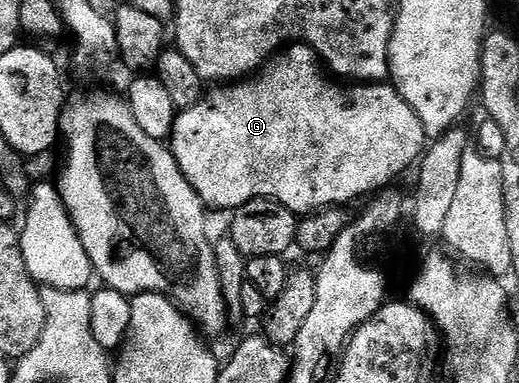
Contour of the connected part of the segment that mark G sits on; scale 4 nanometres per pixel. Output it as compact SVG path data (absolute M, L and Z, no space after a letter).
M294 42L284 50L278 51L260 69L259 74L252 78L242 79L240 82L229 82L224 86L214 88L217 89L214 92L212 89L208 94L202 96L201 101L195 106L178 111L171 137L171 151L173 157L179 162L179 170L183 170L187 182L191 182L195 194L199 194L199 198L209 210L213 210L213 208L236 210L253 200L274 200L298 214L312 214L318 210L332 209L334 206L349 206L352 200L357 200L360 196L368 197L370 194L384 189L388 185L385 183L392 176L407 171L412 164L414 167L420 161L427 147L423 122L419 122L415 110L411 110L411 106L407 106L407 102L398 94L396 88L385 82L361 82L356 86L346 86L327 75L317 53L307 44Z

